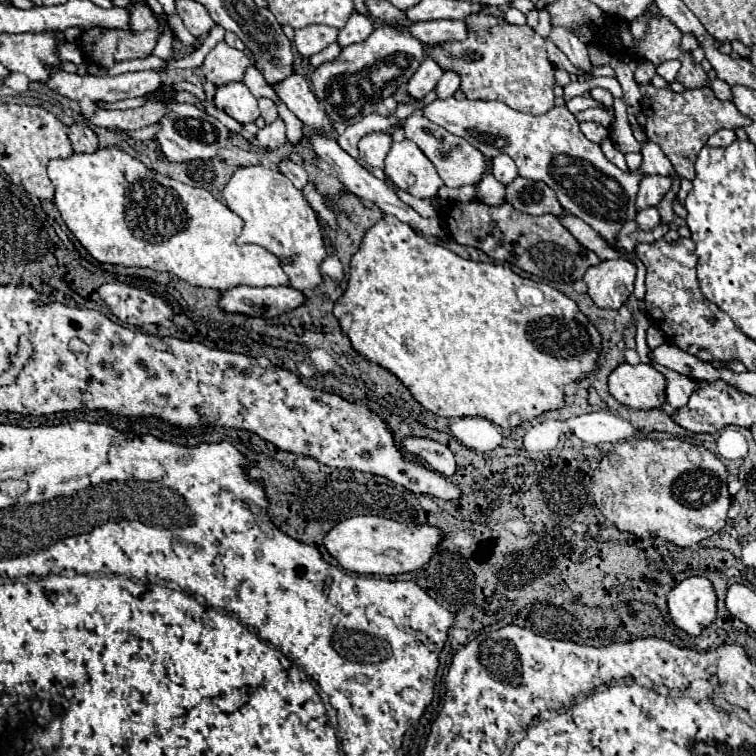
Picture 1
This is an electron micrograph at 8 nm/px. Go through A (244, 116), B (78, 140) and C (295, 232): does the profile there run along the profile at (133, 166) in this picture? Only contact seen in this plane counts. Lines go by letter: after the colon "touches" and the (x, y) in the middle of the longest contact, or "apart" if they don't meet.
A: apart
B: touches (86, 152)
C: touches (257, 244)

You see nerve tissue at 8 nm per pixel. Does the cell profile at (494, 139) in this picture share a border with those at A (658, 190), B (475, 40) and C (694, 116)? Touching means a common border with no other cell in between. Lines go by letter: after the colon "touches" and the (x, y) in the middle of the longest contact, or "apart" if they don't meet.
A: touches (639, 182)
B: touches (510, 106)
C: touches (662, 152)

